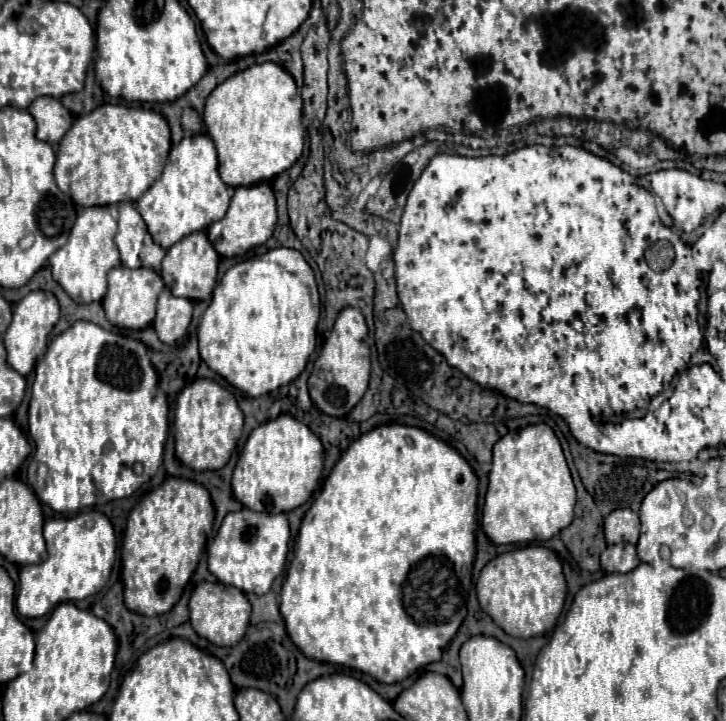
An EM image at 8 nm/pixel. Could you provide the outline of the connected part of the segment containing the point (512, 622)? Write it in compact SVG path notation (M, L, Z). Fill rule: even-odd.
M524 546L488 562L476 582L482 610L510 636L532 638L550 632L564 608L566 580L558 556L544 546Z

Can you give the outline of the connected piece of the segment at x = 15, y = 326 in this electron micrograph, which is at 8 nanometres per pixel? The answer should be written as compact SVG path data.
M30 292L26 298L22 298L16 306L14 306L14 314L12 314L12 322L4 334L4 346L8 352L8 366L14 368L18 374L26 376L30 374L30 370L34 368L34 364L44 356L46 352L46 344L48 344L48 334L52 332L54 324L58 322L60 316L60 308L58 308L58 300L52 292Z

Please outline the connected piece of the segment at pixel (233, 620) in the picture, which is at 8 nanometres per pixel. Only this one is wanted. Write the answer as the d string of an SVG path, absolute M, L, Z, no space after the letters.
M200 582L196 586L196 590L192 592L192 598L190 598L190 624L192 624L192 628L196 630L196 634L200 638L206 638L214 646L234 646L234 644L238 644L238 640L242 640L242 636L246 634L248 620L250 620L250 602L248 602L246 594L240 592L238 588L224 586L220 582Z

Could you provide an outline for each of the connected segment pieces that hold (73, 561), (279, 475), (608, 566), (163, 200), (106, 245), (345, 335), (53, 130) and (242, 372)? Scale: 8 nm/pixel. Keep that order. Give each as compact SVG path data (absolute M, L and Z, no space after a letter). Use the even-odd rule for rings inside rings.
M80 512L74 518L50 518L44 524L48 558L40 564L24 566L19 574L16 611L23 618L40 618L60 602L76 602L100 592L116 556L116 536L110 520L102 512Z
M282 414L252 430L232 476L232 492L242 506L254 512L290 512L315 495L322 480L324 449L310 428Z
M631 544L608 546L600 554L600 564L606 573L626 574L639 565L636 546Z
M186 136L178 146L172 146L164 164L162 176L140 196L136 208L144 218L152 240L170 248L190 232L206 230L212 222L220 220L230 204L230 190L218 176L218 156L210 136Z
M92 206L84 208L70 232L68 242L50 256L50 268L54 280L64 288L64 292L76 304L90 304L98 302L106 294L106 276L112 268L120 266L118 248L114 244L116 236L116 220L110 216L108 208Z
M344 308L340 316L336 318L336 324L326 340L326 344L320 350L320 356L316 358L314 372L308 380L308 390L312 402L328 416L344 418L350 414L350 410L360 402L368 388L370 378L370 350L366 344L368 328L364 322L364 316L358 308ZM320 368L326 368L326 372L320 372Z
M40 96L34 100L34 104L30 104L28 112L34 116L38 126L36 136L48 144L58 144L74 122L72 114L62 106L62 102L52 96Z
M274 248L260 258L232 266L214 288L212 302L198 326L200 358L210 370L226 378L246 396L258 398L292 382L304 368L316 348L316 324L320 318L320 296L314 272L298 250Z

